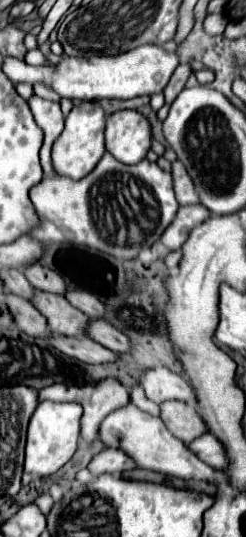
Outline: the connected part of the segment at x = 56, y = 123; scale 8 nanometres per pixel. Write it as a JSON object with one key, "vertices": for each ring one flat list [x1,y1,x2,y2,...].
{"vertices":[[32,95,28,99,30,111,38,123,38,127,44,131,44,145,40,149,40,161,46,177,58,177,52,167,52,145,64,131,64,115,60,111,58,101,46,101,38,95]]}

